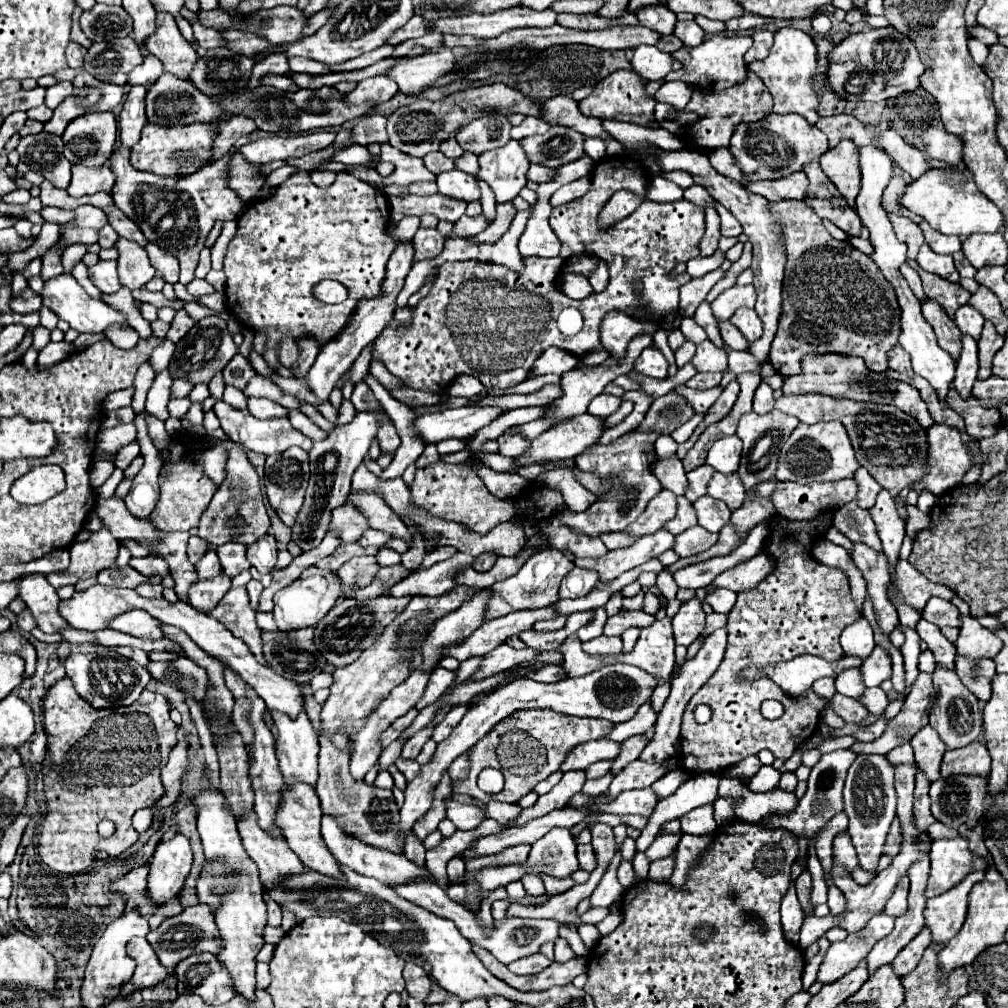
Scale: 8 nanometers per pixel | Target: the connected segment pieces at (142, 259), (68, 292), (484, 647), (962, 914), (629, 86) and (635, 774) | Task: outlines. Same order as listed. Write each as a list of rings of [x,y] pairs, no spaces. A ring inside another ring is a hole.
[[[120,238],[116,248],[120,252],[118,277],[122,286],[126,286],[128,290],[144,288],[146,282],[150,282],[156,272],[148,260],[146,250],[126,238]]]
[[[60,274],[50,280],[44,280],[44,288],[42,288],[40,296],[42,296],[42,304],[46,308],[50,308],[60,320],[66,320],[70,324],[70,328],[74,328],[78,332],[104,332],[110,324],[126,324],[126,318],[118,310],[110,308],[102,300],[90,298],[86,294],[86,290],[74,280],[72,274]]]
[[[550,606],[550,608],[540,608],[538,612],[514,612],[510,616],[484,622],[470,638],[450,646],[448,654],[460,662],[472,656],[486,656],[486,652],[494,650],[498,644],[504,644],[506,638],[520,634],[524,630],[532,630],[536,622],[550,620],[554,616],[558,616],[556,608]]]
[[[972,872],[962,880],[962,884],[954,886],[952,890],[930,898],[924,910],[926,928],[932,932],[934,944],[946,944],[950,938],[958,934],[966,920],[966,908],[968,908],[968,892],[970,888],[984,878],[984,872]]]
[[[618,70],[610,74],[606,80],[598,82],[594,86],[592,94],[580,102],[580,112],[584,116],[594,116],[594,118],[612,118],[612,120],[622,120],[622,122],[632,122],[640,126],[650,126],[654,122],[654,98],[644,96],[644,82],[638,78],[636,72],[630,70]]]
[[[672,758],[664,764],[646,764],[642,760],[634,760],[626,764],[612,780],[608,788],[608,796],[616,798],[624,790],[634,790],[634,788],[646,788],[652,786],[656,780],[660,780],[664,774],[670,770],[678,768],[678,758]]]

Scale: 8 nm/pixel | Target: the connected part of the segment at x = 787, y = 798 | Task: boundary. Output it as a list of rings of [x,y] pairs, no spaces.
[[[720,774],[718,796],[734,800],[734,814],[742,822],[760,822],[764,816],[774,812],[792,812],[798,804],[794,792],[784,792],[774,788],[764,794],[750,792],[738,778],[730,778]]]

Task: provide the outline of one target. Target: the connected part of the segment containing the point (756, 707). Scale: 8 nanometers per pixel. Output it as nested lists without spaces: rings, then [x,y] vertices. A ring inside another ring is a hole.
[[[824,513],[812,520],[786,520],[782,516],[774,516],[768,520],[770,536],[766,538],[762,552],[774,560],[774,570],[758,584],[758,588],[738,592],[738,600],[728,614],[728,624],[726,624],[728,646],[726,646],[724,660],[722,660],[720,668],[716,670],[716,674],[692,696],[690,704],[686,706],[684,718],[682,718],[682,752],[680,752],[680,756],[682,756],[682,764],[688,772],[694,772],[694,774],[714,772],[716,774],[718,762],[740,762],[746,756],[758,754],[760,750],[770,750],[774,754],[774,758],[788,760],[794,754],[794,750],[798,746],[802,746],[816,732],[818,716],[824,710],[824,706],[828,704],[826,698],[814,694],[812,690],[802,696],[790,696],[770,680],[756,680],[756,682],[740,680],[740,670],[750,664],[766,666],[766,664],[786,662],[786,660],[796,658],[798,654],[814,654],[814,656],[820,656],[830,662],[844,658],[844,650],[840,646],[840,634],[848,624],[858,620],[860,612],[850,596],[850,582],[844,576],[844,572],[816,562],[810,552],[812,543],[816,540],[815,537],[824,533],[821,531],[824,530],[824,520],[832,517],[831,513]],[[768,698],[782,702],[782,706],[784,706],[782,718],[766,720],[760,714],[760,704]],[[698,704],[710,706],[710,710],[712,710],[710,722],[698,724],[694,720],[694,708]]]

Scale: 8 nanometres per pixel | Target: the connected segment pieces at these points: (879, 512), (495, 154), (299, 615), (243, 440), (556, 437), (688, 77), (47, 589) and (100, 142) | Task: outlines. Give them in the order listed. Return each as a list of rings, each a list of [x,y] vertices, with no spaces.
[[[882,490],[876,498],[876,504],[870,508],[870,516],[876,524],[878,536],[884,546],[884,554],[888,558],[888,566],[890,566],[890,582],[888,582],[888,596],[894,594],[892,584],[896,584],[896,562],[899,561],[900,546],[902,546],[902,538],[904,538],[904,522],[896,512],[894,506],[894,498],[888,494],[888,490]]]
[[[516,140],[506,146],[482,152],[478,156],[478,178],[484,180],[496,194],[496,202],[510,202],[526,186],[526,174],[530,162]]]
[[[306,568],[306,572],[290,586],[282,588],[280,592],[274,594],[274,620],[278,624],[278,630],[282,632],[290,632],[290,630],[300,630],[300,628],[308,628],[318,624],[328,612],[330,608],[336,604],[338,596],[340,596],[340,578],[328,570],[320,570],[320,568]]]
[[[222,400],[216,402],[214,412],[216,412],[216,416],[218,416],[218,420],[220,420],[220,426],[222,426],[222,430],[226,432],[226,436],[228,436],[232,442],[244,446],[246,450],[252,450],[252,452],[270,456],[270,454],[282,454],[282,452],[288,450],[290,446],[298,446],[298,448],[302,448],[302,450],[306,450],[306,452],[312,448],[312,440],[310,440],[308,436],[304,436],[302,432],[298,432],[298,430],[290,424],[288,418],[258,420],[258,418],[250,416],[248,410],[238,410],[238,408],[234,408],[234,406],[222,402]]]
[[[584,412],[582,416],[574,416],[572,420],[566,420],[564,424],[556,424],[554,428],[542,432],[536,440],[532,440],[530,450],[516,460],[520,464],[530,464],[540,460],[574,458],[588,446],[596,444],[604,430],[604,418]]]
[[[710,36],[706,38],[700,46],[682,46],[678,52],[674,52],[672,56],[682,62],[682,70],[678,72],[670,72],[664,80],[680,80],[686,82],[692,88],[704,90],[704,92],[718,92],[718,90],[726,90],[732,88],[736,84],[742,84],[746,80],[746,64],[744,64],[744,54],[748,52],[748,48],[752,46],[752,38],[750,36]]]
[[[30,574],[20,578],[18,582],[20,598],[26,602],[30,612],[34,614],[38,628],[46,634],[56,632],[56,628],[62,628],[66,622],[58,616],[58,604],[60,598],[56,590],[48,584],[46,576],[42,574]]]
[[[112,112],[86,114],[72,120],[62,134],[64,156],[70,164],[102,166],[116,144],[116,118]]]

